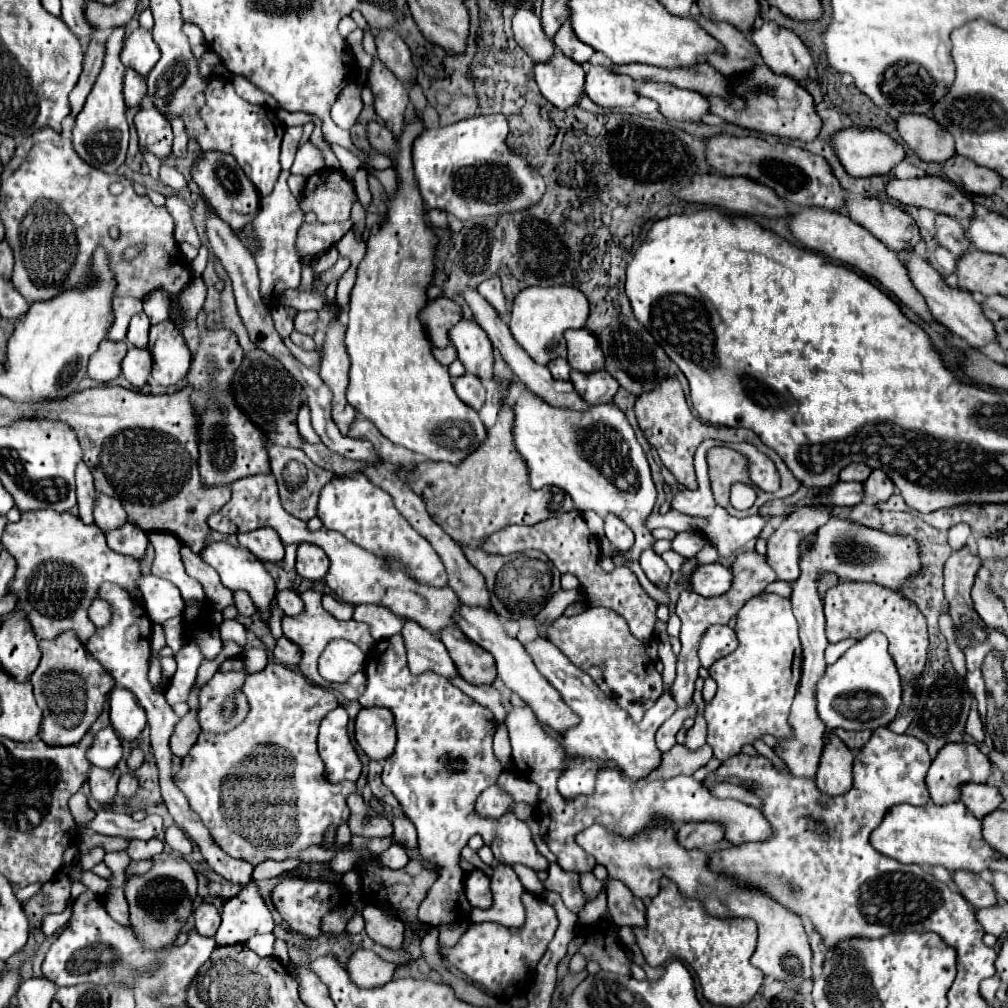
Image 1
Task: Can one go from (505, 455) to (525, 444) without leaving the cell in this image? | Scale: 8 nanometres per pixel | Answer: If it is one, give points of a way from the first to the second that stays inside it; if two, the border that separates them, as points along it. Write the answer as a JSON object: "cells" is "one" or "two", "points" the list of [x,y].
{"cells":"two","points":[[511,408],[514,414],[513,427],[511,428],[513,444],[515,450],[518,451],[523,462],[526,464],[531,487]]}

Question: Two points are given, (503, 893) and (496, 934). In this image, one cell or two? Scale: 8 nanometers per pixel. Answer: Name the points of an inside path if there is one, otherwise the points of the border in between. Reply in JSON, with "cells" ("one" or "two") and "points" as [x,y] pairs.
{"cells":"two","points":[[474,924],[480,924],[483,922],[494,922],[509,928],[523,927],[527,917],[527,911],[523,904],[523,894],[525,892]]}

